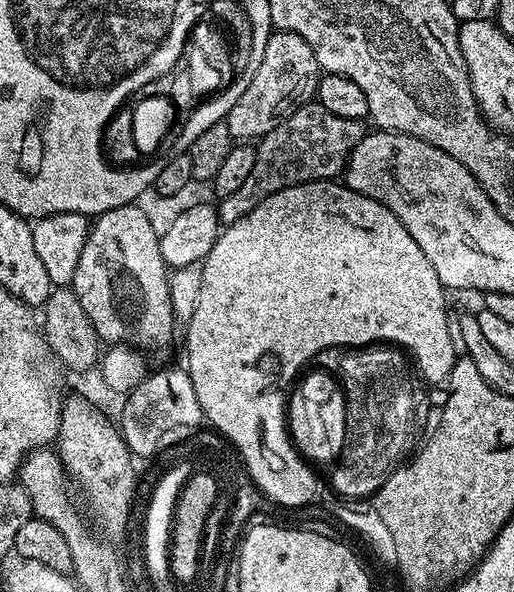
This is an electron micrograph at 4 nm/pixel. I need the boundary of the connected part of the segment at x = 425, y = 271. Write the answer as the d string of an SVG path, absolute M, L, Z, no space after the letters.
M340 181L304 182L291 188L283 188L275 192L275 196L267 196L267 200L251 208L251 212L243 216L243 220L235 220L222 229L201 267L203 285L199 288L199 304L195 304L195 316L191 316L186 329L189 331L185 334L185 354L189 357L187 369L191 384L195 388L197 409L203 418L210 422L209 426L237 451L254 484L270 503L277 505L278 502L281 506L305 506L317 490L317 482L309 471L310 463L298 453L290 441L289 427L286 425L287 391L316 354L321 356L334 348L369 348L374 344L392 344L411 355L412 365L418 371L422 370L420 373L426 383L437 382L440 378L441 381L448 379L449 369L458 357L459 353L452 347L452 338L447 330L447 291L441 285L439 276L435 276L431 260L423 256L423 248L419 248L419 244L411 240L411 232L403 228L401 221L382 202L368 198L366 194L360 194Z

